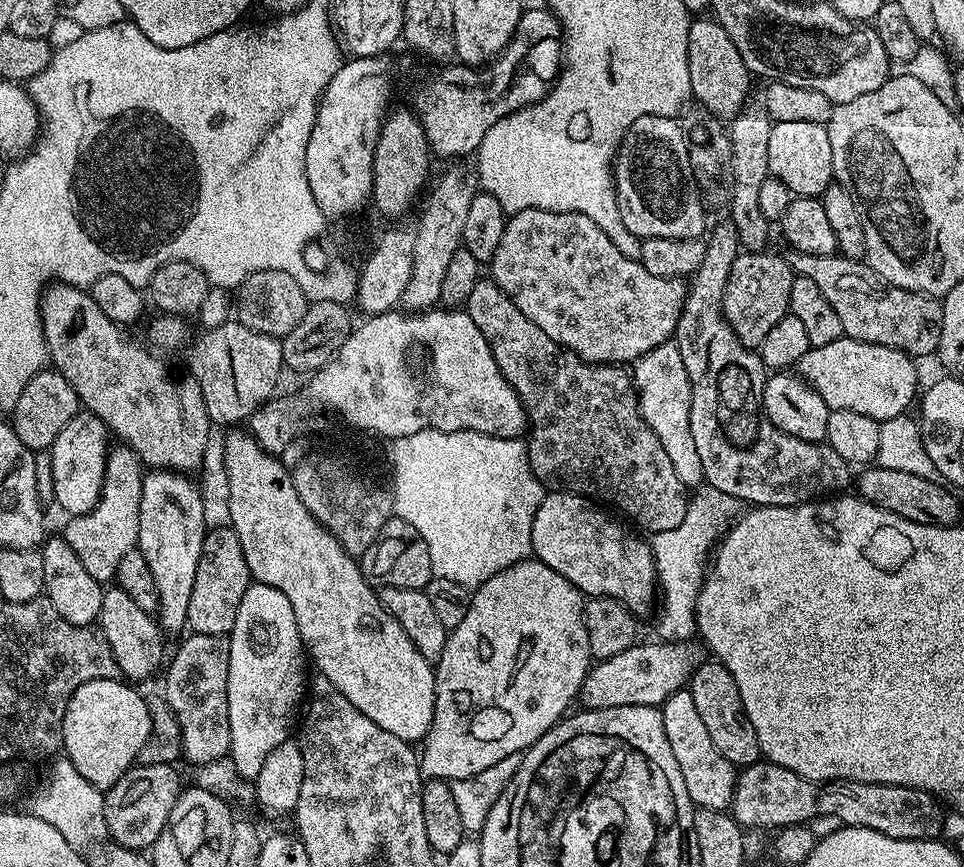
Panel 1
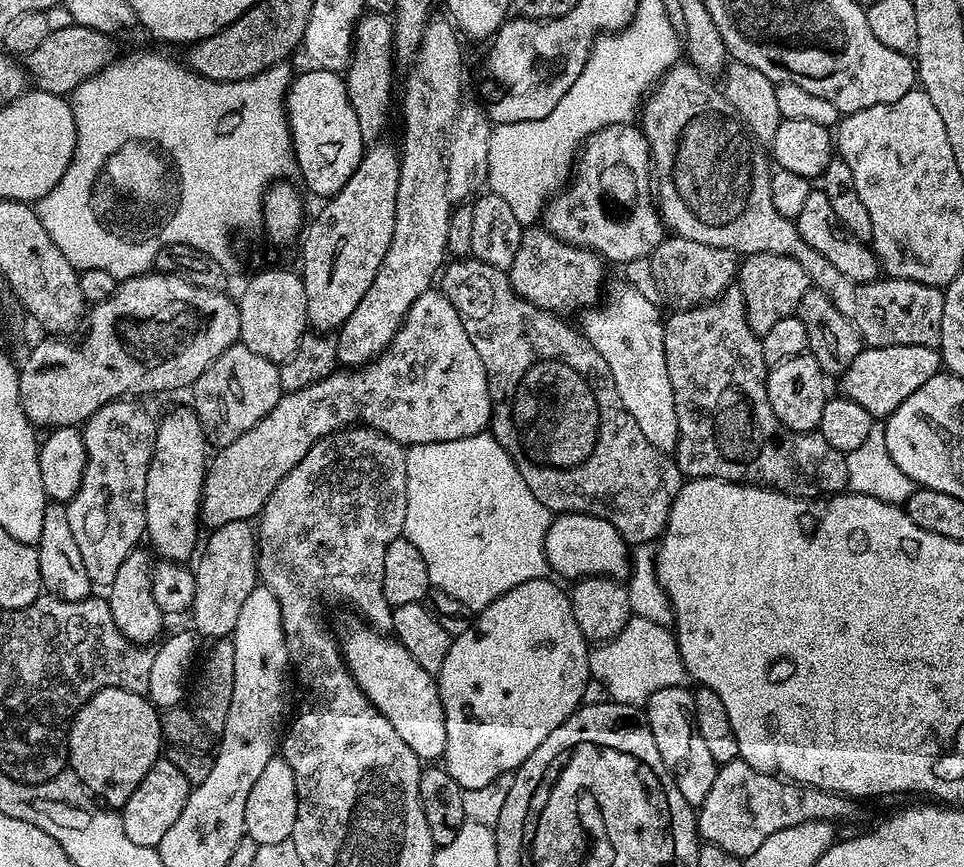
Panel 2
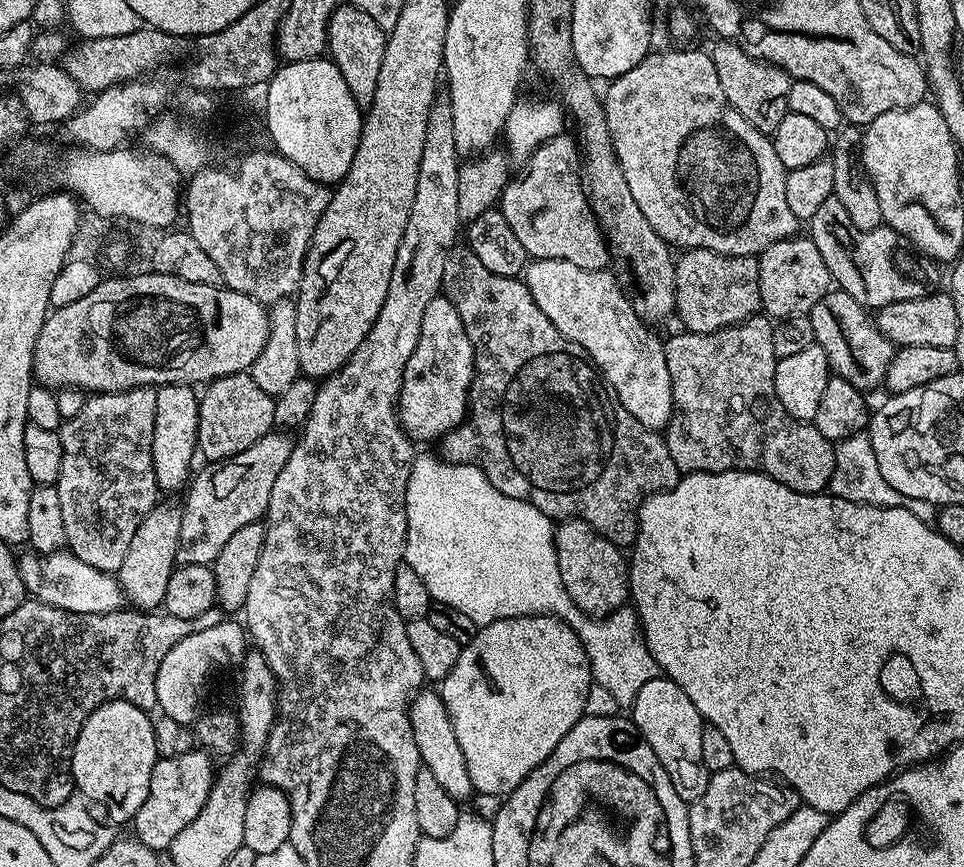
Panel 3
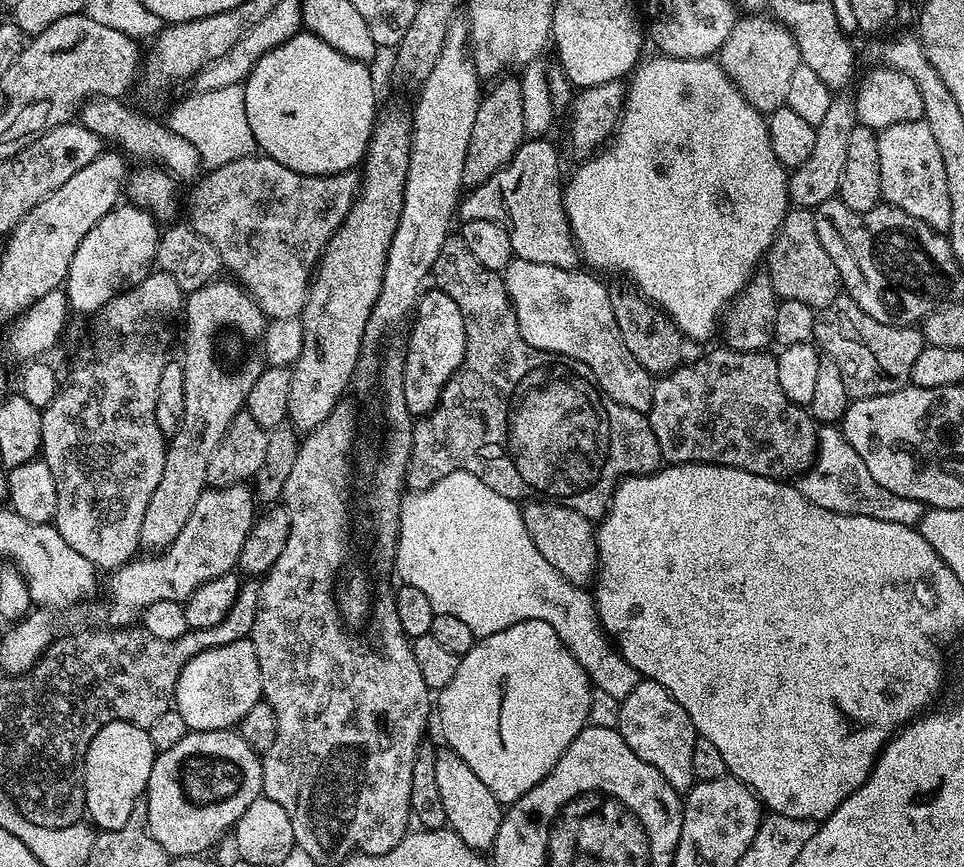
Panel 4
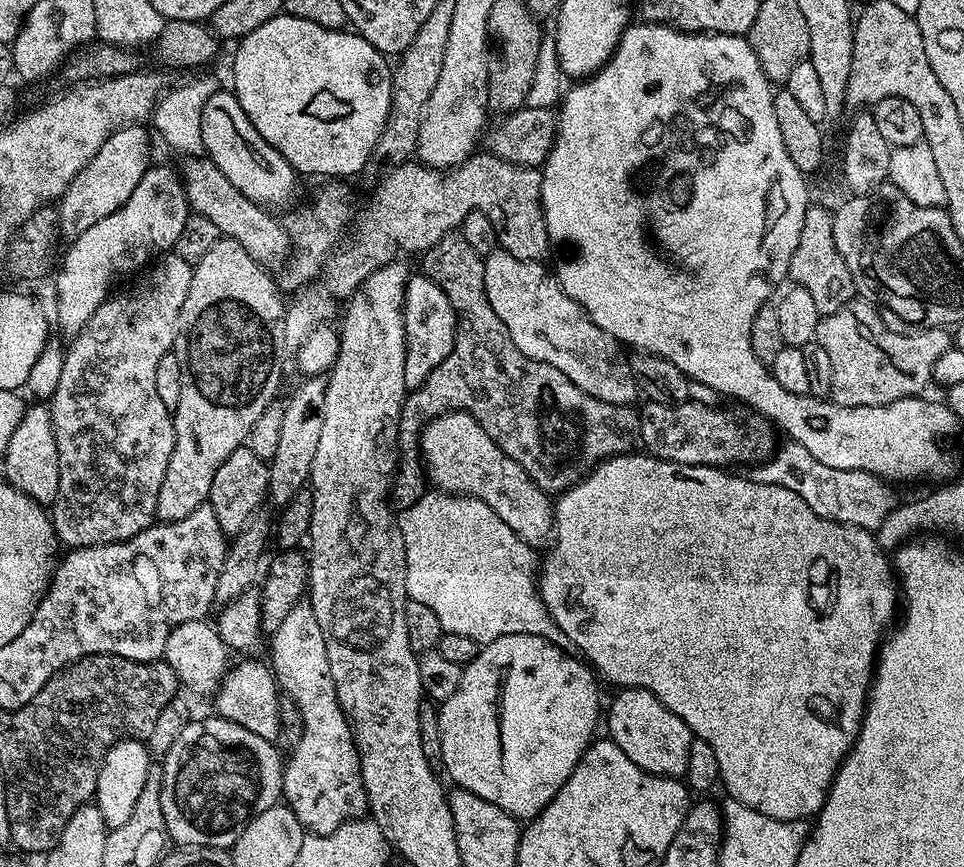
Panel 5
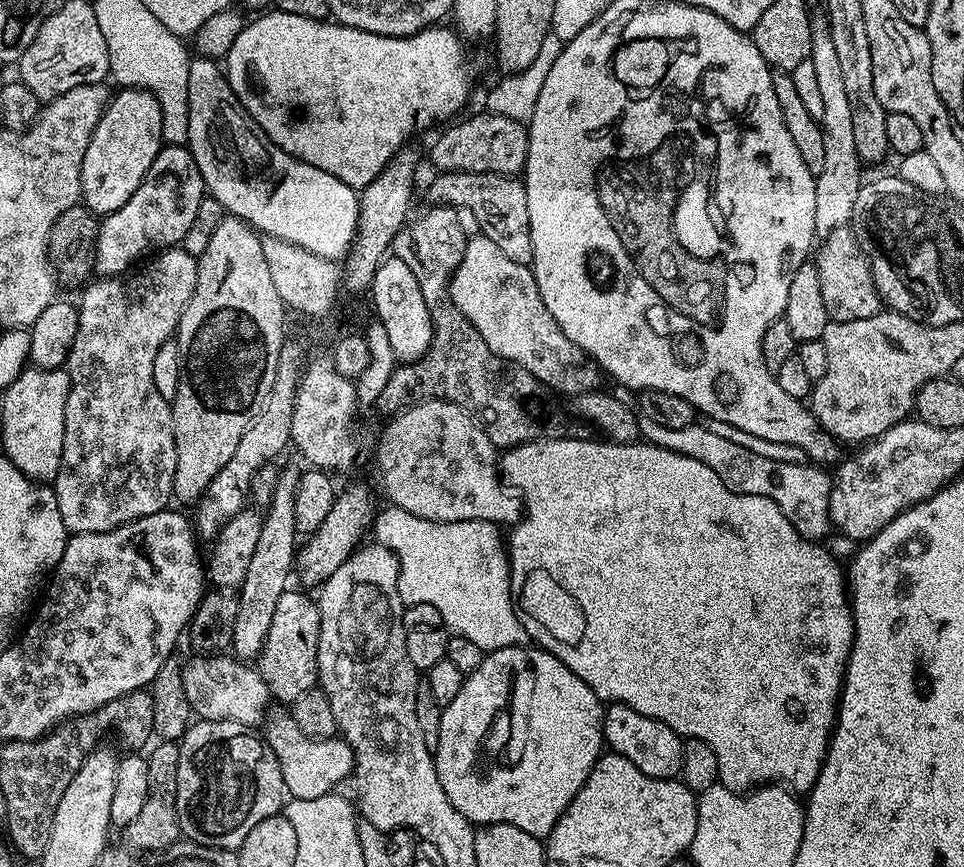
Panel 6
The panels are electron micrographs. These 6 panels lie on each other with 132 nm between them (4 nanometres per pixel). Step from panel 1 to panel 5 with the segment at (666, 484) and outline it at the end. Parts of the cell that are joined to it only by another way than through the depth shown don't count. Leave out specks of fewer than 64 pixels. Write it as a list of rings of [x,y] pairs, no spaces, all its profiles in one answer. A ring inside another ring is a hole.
[[[459,231],[448,233],[443,236],[433,248],[429,248],[423,253],[424,268],[423,275],[428,276],[442,290],[442,294],[446,294],[446,298],[450,298],[450,306],[456,315],[456,337],[454,338],[454,350],[450,350],[450,354],[446,354],[444,361],[437,366],[434,374],[430,374],[430,378],[426,378],[426,382],[422,382],[422,386],[411,389],[404,397],[404,405],[400,411],[400,438],[398,441],[398,463],[396,465],[396,475],[392,481],[392,490],[390,493],[390,503],[393,509],[403,510],[414,506],[414,502],[418,502],[426,494],[426,477],[424,475],[424,465],[420,458],[420,450],[418,447],[418,437],[425,424],[436,416],[440,416],[443,412],[468,412],[475,420],[480,423],[482,430],[486,430],[486,434],[490,434],[490,438],[494,438],[494,442],[506,454],[510,454],[510,458],[514,458],[514,462],[518,462],[518,466],[522,466],[522,470],[526,470],[528,479],[540,487],[544,492],[549,494],[559,494],[567,492],[573,488],[578,481],[584,479],[597,464],[609,460],[612,456],[623,456],[633,451],[632,447],[640,444],[640,418],[639,415],[631,407],[623,404],[611,404],[610,402],[602,402],[598,398],[594,398],[590,394],[586,394],[586,390],[578,390],[578,386],[574,386],[574,382],[570,382],[570,378],[566,378],[566,374],[562,374],[562,370],[558,370],[554,366],[550,366],[546,362],[538,362],[534,358],[530,358],[526,354],[522,354],[522,350],[518,350],[518,346],[514,346],[514,342],[510,338],[510,334],[506,330],[506,326],[498,314],[494,314],[494,308],[490,306],[490,302],[486,298],[486,288],[484,286],[484,261],[480,255],[474,252],[467,245]]]

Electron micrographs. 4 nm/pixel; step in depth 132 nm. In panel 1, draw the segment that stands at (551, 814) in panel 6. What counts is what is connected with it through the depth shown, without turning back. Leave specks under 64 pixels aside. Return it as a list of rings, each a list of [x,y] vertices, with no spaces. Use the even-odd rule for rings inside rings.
[[[535,558],[520,560],[518,563],[510,565],[506,570],[491,576],[487,582],[472,592],[468,616],[462,618],[462,622],[458,622],[458,626],[449,631],[446,650],[442,650],[442,658],[434,668],[436,674],[434,710],[436,713],[432,718],[428,734],[422,741],[422,747],[424,747],[424,752],[422,748],[422,768],[431,779],[451,782],[470,778],[474,774],[482,774],[482,770],[490,770],[490,766],[494,766],[494,762],[502,762],[502,758],[506,758],[510,754],[523,753],[531,748],[555,724],[560,723],[562,717],[569,711],[567,708],[571,706],[572,700],[574,704],[579,697],[582,682],[593,663],[590,638],[586,634],[586,626],[583,624],[585,599],[584,593],[573,586],[569,580],[562,578],[562,574],[558,574],[558,570],[550,570],[550,566],[546,566]]]

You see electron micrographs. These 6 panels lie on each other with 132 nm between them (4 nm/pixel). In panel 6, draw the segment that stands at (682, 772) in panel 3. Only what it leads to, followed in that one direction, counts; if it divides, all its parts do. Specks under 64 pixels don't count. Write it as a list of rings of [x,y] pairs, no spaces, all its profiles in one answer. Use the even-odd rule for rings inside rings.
[[[612,702],[604,710],[604,742],[622,758],[630,758],[642,774],[659,780],[675,780],[682,770],[684,740],[666,722],[638,714],[630,706]]]

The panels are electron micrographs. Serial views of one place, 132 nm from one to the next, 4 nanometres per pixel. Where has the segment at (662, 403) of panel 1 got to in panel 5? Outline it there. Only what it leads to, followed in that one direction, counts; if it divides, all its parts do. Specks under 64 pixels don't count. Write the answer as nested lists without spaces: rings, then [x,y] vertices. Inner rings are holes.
[[[503,250],[489,253],[483,257],[483,261],[486,298],[490,302],[490,306],[494,308],[494,314],[498,314],[498,318],[506,326],[514,346],[518,346],[518,350],[522,350],[522,354],[562,370],[562,374],[566,374],[566,378],[570,378],[570,382],[574,382],[574,386],[578,386],[578,390],[586,390],[586,394],[590,394],[602,402],[625,406],[635,405],[636,396],[638,397],[636,376],[632,373],[629,357],[627,355],[624,357],[625,349],[620,341],[614,339],[610,334],[606,334],[606,330],[599,328],[584,313],[584,308],[578,306],[578,302],[574,302],[574,298],[570,298],[570,294],[566,294],[562,290],[560,281],[549,269],[547,272],[543,268],[545,266],[543,263],[514,258],[514,254]]]

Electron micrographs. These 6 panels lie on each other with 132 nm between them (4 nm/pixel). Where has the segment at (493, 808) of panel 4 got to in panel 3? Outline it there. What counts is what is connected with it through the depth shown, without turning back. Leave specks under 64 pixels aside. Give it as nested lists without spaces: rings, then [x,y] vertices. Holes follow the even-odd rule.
[[[421,690],[417,692],[412,703],[408,705],[410,726],[414,730],[414,742],[418,746],[420,763],[434,774],[434,779],[457,802],[464,802],[474,789],[470,782],[470,770],[466,770],[466,758],[462,758],[462,746],[458,746],[458,738],[454,738],[454,726],[450,722],[450,714],[446,710],[439,691]]]

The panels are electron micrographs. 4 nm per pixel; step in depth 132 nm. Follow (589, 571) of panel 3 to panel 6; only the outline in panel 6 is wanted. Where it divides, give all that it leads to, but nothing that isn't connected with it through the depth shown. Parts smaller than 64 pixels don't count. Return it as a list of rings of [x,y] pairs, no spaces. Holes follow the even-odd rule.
[[[422,400],[418,404],[413,404],[393,415],[391,417],[392,420],[389,422],[388,425],[385,426],[384,429],[380,432],[380,441],[376,444],[376,464],[380,467],[380,484],[379,487],[382,489],[384,487],[384,492],[388,495],[387,503],[391,505],[393,508],[401,508],[402,510],[406,510],[410,514],[414,514],[415,516],[421,516],[422,518],[426,518],[427,520],[433,520],[434,522],[466,522],[467,520],[485,520],[486,522],[490,522],[491,524],[497,526],[505,526],[504,524],[508,524],[507,526],[514,526],[517,524],[519,520],[522,519],[524,516],[524,497],[520,495],[519,492],[516,491],[515,488],[509,486],[505,481],[502,479],[502,473],[500,470],[500,466],[498,463],[498,449],[495,444],[492,443],[491,438],[488,437],[488,433],[484,431],[484,425],[480,423],[479,420],[476,419],[475,416],[472,415],[470,412],[465,412],[464,409],[460,408],[456,404],[451,404],[448,400]]]

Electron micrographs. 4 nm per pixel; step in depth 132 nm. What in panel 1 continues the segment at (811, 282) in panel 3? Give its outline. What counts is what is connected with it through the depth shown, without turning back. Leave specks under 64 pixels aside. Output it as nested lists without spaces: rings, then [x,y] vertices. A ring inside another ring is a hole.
[[[772,250],[741,251],[726,282],[724,316],[747,348],[759,349],[762,338],[766,338],[766,333],[772,329],[774,322],[789,315],[788,303],[793,279],[792,267],[783,255],[775,256]]]

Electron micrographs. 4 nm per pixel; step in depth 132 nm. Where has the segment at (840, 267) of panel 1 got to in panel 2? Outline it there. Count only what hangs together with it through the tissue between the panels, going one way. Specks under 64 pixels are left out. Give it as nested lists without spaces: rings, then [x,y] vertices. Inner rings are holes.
[[[677,62],[661,76],[655,88],[648,93],[642,105],[642,111],[638,116],[639,127],[648,140],[648,149],[652,152],[654,199],[659,207],[660,219],[663,220],[665,229],[671,235],[690,238],[690,242],[706,242],[706,246],[728,248],[732,252],[743,254],[744,256],[753,256],[754,254],[782,254],[786,258],[794,258],[794,262],[798,262],[798,266],[802,266],[802,270],[806,270],[809,281],[815,287],[822,289],[830,298],[830,302],[834,302],[834,306],[838,306],[838,310],[842,310],[842,314],[846,314],[849,322],[860,332],[861,341],[865,345],[873,348],[881,348],[882,346],[905,344],[906,346],[930,346],[931,348],[939,349],[940,339],[942,338],[943,291],[929,284],[919,284],[913,280],[897,280],[895,278],[877,278],[865,284],[860,284],[854,278],[846,278],[846,274],[842,274],[842,270],[837,270],[827,258],[822,258],[822,254],[818,254],[818,250],[806,246],[806,242],[802,242],[802,234],[798,234],[796,221],[782,218],[782,214],[778,214],[778,209],[774,207],[774,198],[770,195],[770,180],[774,171],[774,164],[770,159],[769,153],[766,151],[765,145],[749,132],[748,127],[744,124],[744,119],[736,113],[734,106],[730,106],[730,102],[724,97],[723,91],[717,85],[715,88],[712,84],[715,83],[709,77],[702,75],[692,64]]]

